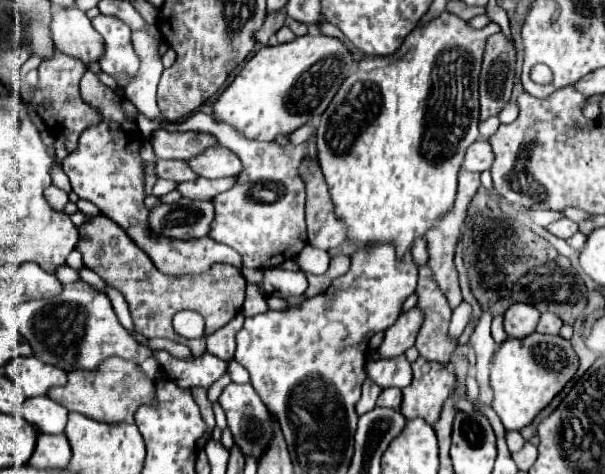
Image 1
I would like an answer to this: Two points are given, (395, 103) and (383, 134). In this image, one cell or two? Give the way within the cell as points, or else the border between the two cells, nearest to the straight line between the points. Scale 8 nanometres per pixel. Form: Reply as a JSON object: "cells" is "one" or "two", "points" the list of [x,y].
{"cells":"one","points":[[391,118]]}

